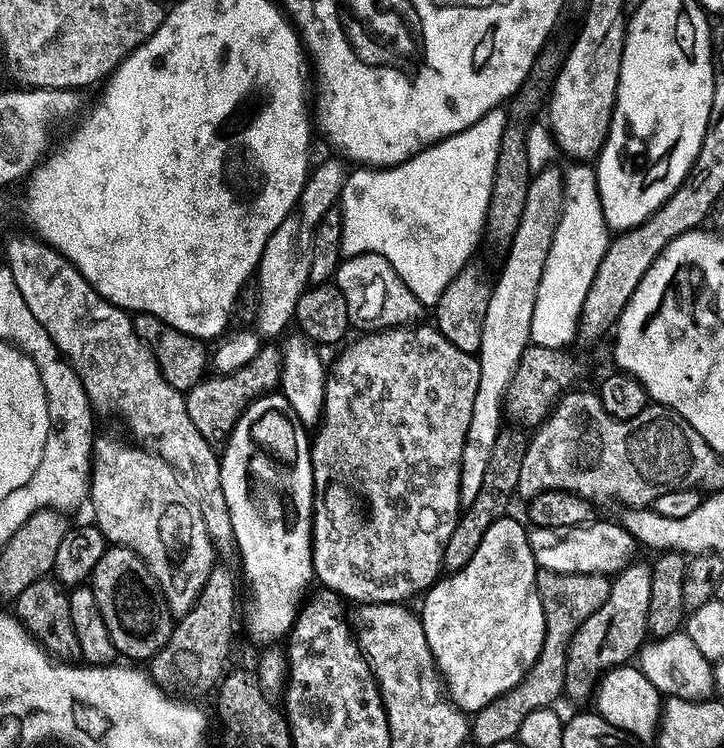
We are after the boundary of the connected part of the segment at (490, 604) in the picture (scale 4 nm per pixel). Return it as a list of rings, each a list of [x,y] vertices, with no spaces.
[[[512,519],[494,522],[470,566],[461,572],[445,575],[423,597],[422,619],[430,650],[448,686],[449,696],[465,714],[481,712],[498,698],[513,692],[538,662],[546,642],[546,614],[536,581],[538,569],[534,550],[530,550],[529,529]]]

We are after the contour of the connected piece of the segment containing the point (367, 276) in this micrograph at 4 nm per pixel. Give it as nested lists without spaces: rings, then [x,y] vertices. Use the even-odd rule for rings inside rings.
[[[362,254],[347,257],[336,272],[334,281],[336,288],[342,290],[342,298],[346,298],[346,307],[350,309],[350,322],[353,329],[360,334],[388,332],[391,328],[411,328],[419,325],[426,315],[426,309],[402,278],[378,254]]]

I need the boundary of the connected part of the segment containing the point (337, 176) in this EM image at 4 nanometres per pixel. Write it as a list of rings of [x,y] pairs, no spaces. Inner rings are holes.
[[[334,158],[321,165],[319,163],[312,170],[295,211],[282,222],[268,241],[266,250],[263,251],[256,275],[256,285],[259,290],[257,323],[289,322],[290,324],[296,319],[298,302],[310,286],[311,259],[314,258],[314,234],[322,218],[339,205],[348,177],[345,161]]]

